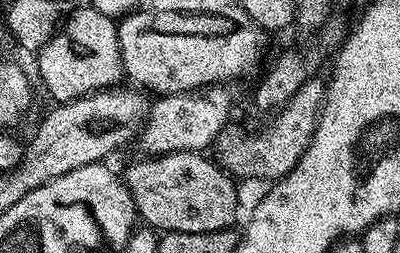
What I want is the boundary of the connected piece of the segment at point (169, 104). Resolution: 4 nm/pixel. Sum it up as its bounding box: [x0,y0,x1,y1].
[138,86,232,157]

